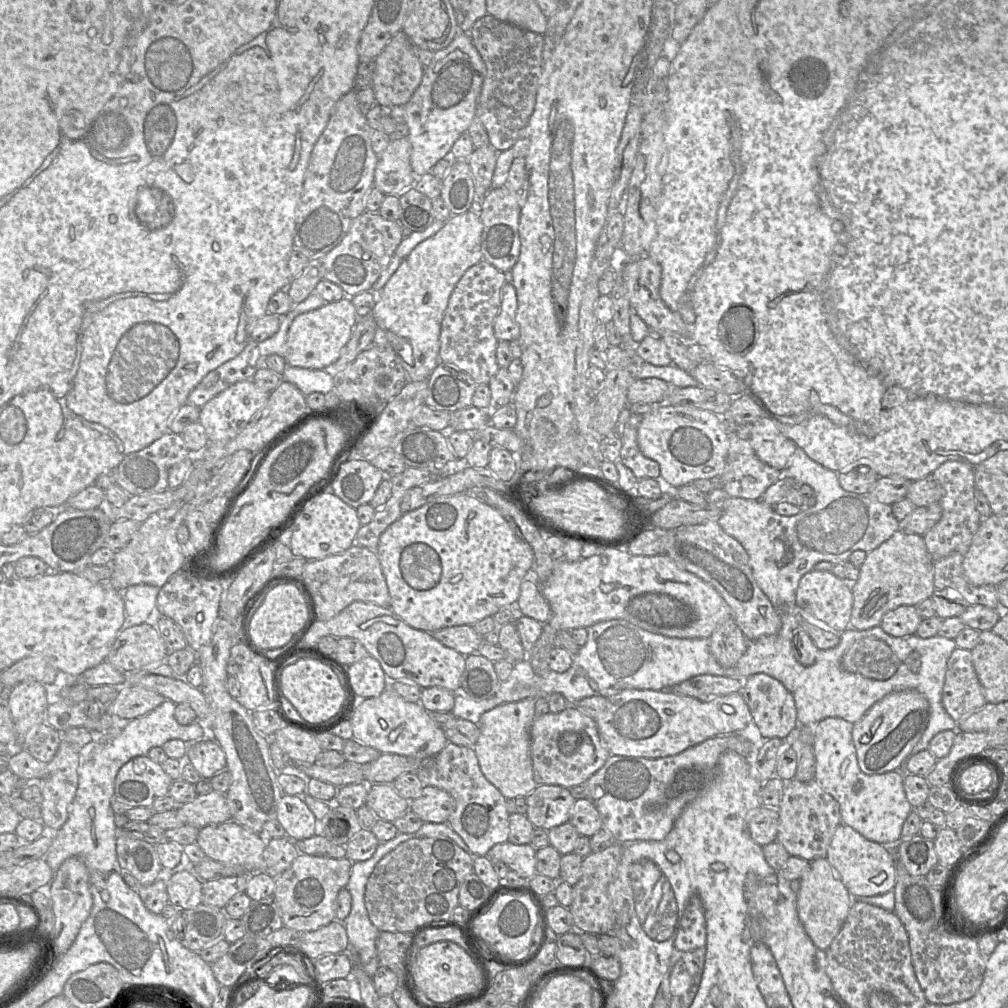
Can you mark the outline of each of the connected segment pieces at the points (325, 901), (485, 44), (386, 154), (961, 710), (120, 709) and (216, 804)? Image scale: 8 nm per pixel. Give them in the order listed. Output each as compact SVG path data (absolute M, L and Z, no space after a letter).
M299 854L290 867L275 879L273 896L280 908L283 926L299 932L313 931L323 927L336 918L336 899L339 891L346 887L352 868L348 858L334 859L309 854Z
M490 14L479 18L469 32L473 44L486 66L486 76L478 98L476 117L483 124L491 145L497 152L512 148L519 131L533 112L539 78L544 61L544 38Z
M408 138L391 139L388 147L378 155L374 173L374 187L384 195L400 195L413 186L416 176L411 165L411 144Z
M957 647L950 655L942 690L942 704L957 723L964 716L986 705L970 650Z
M122 686L115 700L107 705L106 713L118 721L129 721L149 713L165 700L162 695L143 687Z
M217 791L198 795L192 802L180 806L178 813L183 823L199 829L232 820L225 793Z

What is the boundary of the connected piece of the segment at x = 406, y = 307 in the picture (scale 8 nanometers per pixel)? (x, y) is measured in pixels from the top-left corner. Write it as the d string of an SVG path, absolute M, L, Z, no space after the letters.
M474 210L452 215L433 236L404 258L381 291L372 310L376 321L373 345L391 351L405 369L408 382L428 380L439 363L441 323L450 296L463 274L483 259L483 225Z

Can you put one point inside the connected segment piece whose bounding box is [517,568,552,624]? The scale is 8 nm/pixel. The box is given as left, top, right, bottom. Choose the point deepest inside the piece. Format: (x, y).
(532, 603)

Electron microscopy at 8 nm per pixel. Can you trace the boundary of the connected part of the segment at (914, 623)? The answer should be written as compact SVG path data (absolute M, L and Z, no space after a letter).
M901 605L887 612L879 626L891 636L905 637L916 633L922 619L916 606Z

